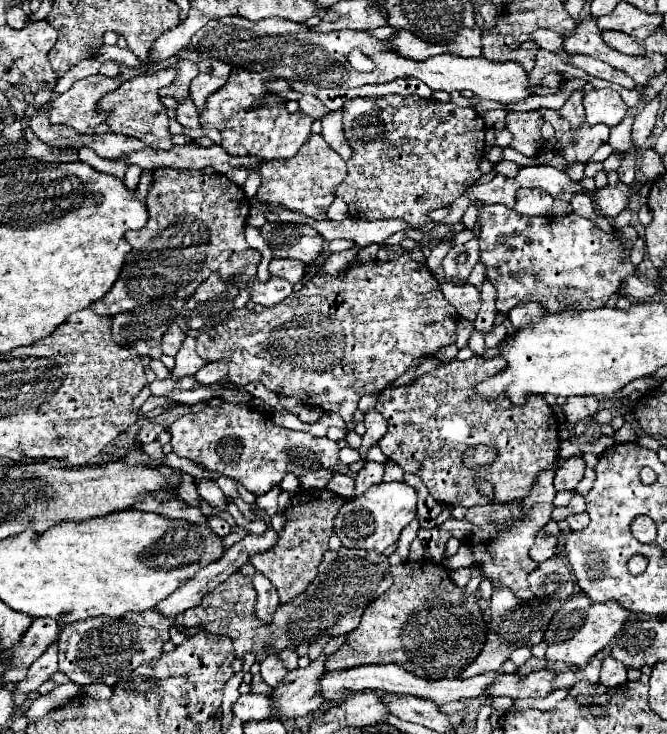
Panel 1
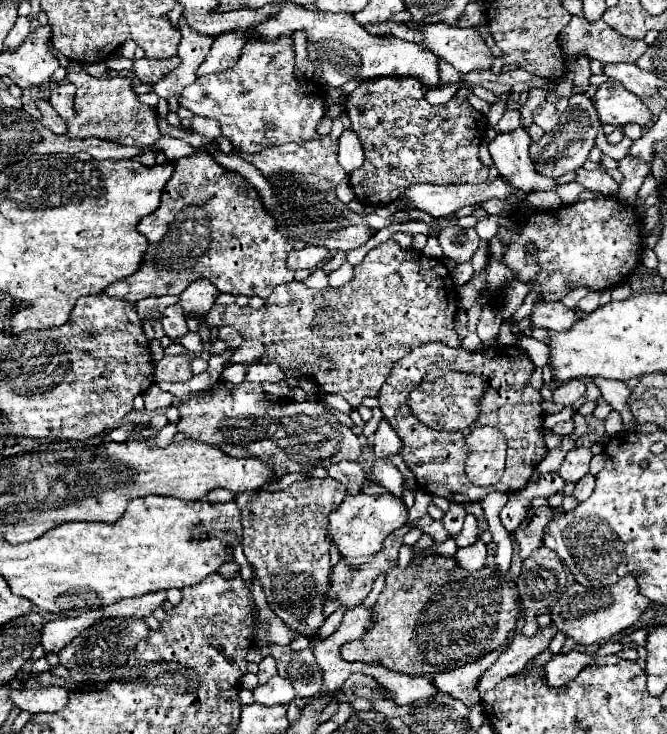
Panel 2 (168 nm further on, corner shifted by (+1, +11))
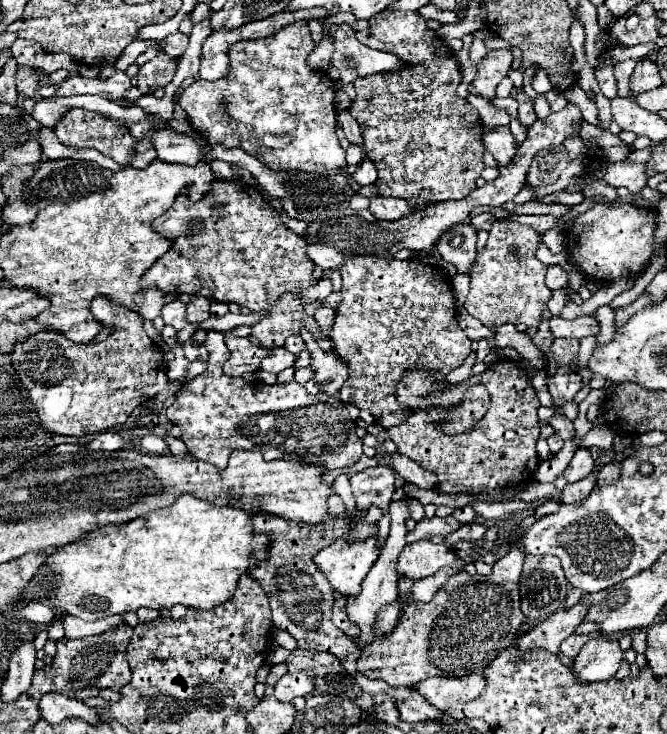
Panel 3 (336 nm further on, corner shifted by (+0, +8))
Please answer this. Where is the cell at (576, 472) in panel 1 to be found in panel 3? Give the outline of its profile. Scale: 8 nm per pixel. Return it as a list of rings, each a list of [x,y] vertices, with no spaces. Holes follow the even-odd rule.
[[[581,447],[581,449],[577,449],[577,451],[575,451],[575,455],[573,455],[573,459],[571,459],[569,467],[565,469],[563,477],[565,477],[569,483],[579,481],[579,479],[587,477],[587,475],[593,471],[593,465],[595,465],[595,461],[593,461],[591,451]]]

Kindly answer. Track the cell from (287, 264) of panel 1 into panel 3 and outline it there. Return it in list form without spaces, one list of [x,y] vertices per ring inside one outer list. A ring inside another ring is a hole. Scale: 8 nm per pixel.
[[[309,245],[307,247],[307,255],[309,259],[321,267],[323,271],[331,271],[331,269],[337,269],[341,263],[343,263],[343,253],[339,253],[337,249],[333,247],[327,247],[327,245]]]

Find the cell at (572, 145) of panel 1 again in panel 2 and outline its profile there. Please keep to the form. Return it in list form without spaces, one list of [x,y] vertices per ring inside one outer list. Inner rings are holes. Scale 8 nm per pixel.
[[[586,94],[572,96],[566,112],[560,114],[560,122],[556,124],[556,128],[552,128],[552,132],[544,134],[542,140],[530,148],[530,156],[532,156],[532,164],[534,164],[536,172],[540,172],[542,176],[560,178],[562,174],[580,168],[596,144],[598,126],[600,126],[600,120],[598,120],[598,114],[596,114],[590,98]]]

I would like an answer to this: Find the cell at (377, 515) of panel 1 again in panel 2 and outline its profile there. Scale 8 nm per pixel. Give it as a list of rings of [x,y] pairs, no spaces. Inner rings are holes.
[[[382,494],[382,496],[346,496],[344,504],[336,512],[330,514],[328,522],[328,540],[340,550],[340,556],[352,566],[358,568],[368,558],[372,558],[376,552],[380,552],[380,546],[388,534],[402,528],[408,520],[408,510],[400,498],[394,494]]]

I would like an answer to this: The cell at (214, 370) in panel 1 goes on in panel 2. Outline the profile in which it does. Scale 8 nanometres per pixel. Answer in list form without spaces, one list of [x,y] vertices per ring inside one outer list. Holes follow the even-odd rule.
[[[246,340],[242,348],[232,354],[232,362],[238,364],[258,364],[264,358],[264,344],[256,340]]]

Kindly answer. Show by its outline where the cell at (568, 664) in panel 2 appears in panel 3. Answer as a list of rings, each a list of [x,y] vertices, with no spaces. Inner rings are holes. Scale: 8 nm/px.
[[[599,637],[595,641],[589,641],[579,655],[573,659],[571,671],[577,681],[607,681],[615,677],[619,663],[623,659],[623,651],[617,643],[617,639],[605,639]]]

